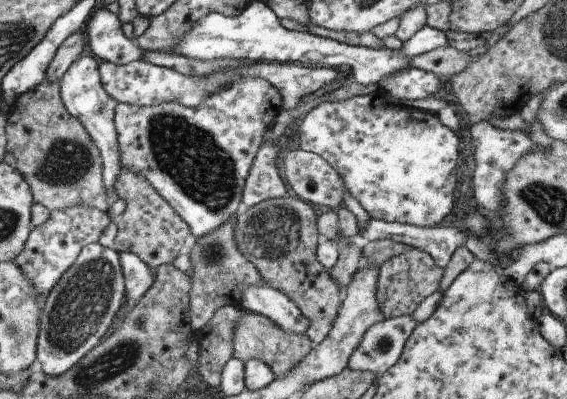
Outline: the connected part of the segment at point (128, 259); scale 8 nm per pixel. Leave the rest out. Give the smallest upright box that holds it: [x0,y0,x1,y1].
[118,253,155,318]

